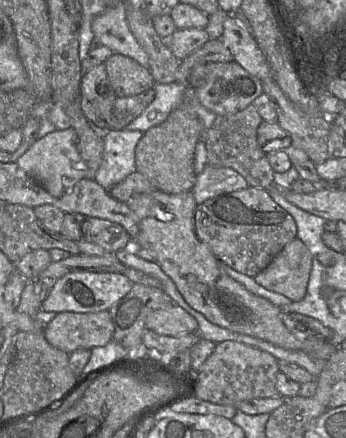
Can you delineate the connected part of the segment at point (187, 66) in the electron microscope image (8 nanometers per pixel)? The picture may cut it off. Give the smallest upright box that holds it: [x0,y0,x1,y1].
[176,38,233,87]

